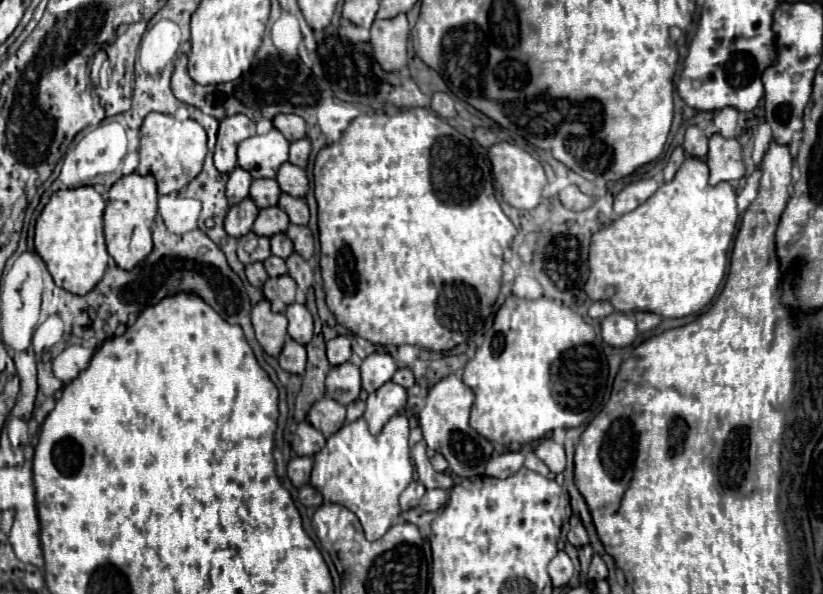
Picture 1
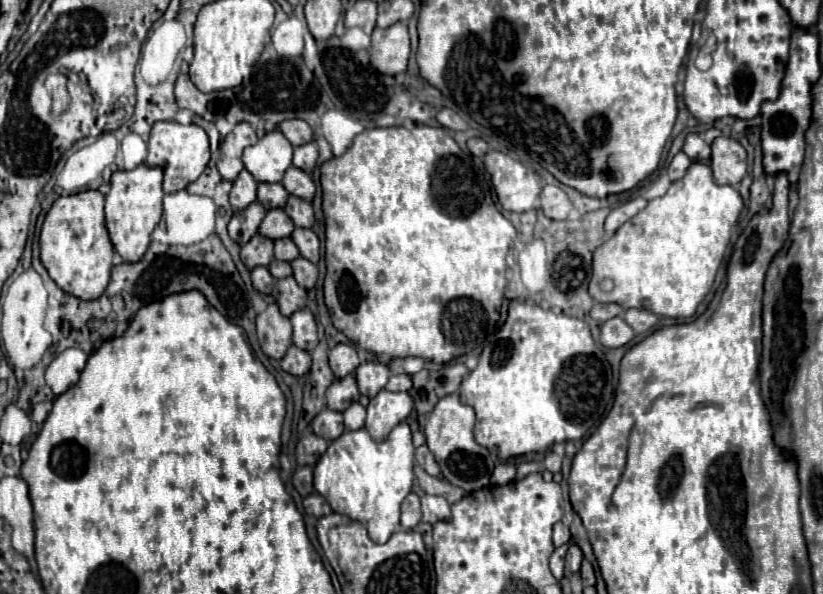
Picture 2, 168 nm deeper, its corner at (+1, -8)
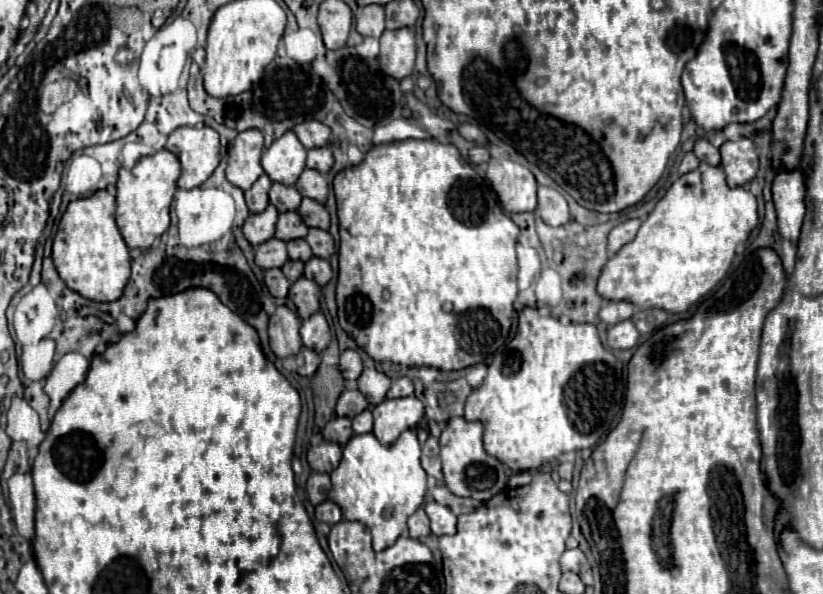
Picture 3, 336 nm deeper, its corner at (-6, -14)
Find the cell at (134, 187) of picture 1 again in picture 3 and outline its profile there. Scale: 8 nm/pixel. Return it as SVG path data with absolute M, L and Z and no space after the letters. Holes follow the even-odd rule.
M158 150L152 156L142 156L132 170L120 170L118 174L118 210L116 224L128 248L148 248L170 226L170 202L176 192L176 180L180 176L180 160L170 150Z

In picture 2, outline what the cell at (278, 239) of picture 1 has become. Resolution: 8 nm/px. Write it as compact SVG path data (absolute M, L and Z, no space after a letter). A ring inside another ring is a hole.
M281 238L281 240L275 240L275 258L277 260L285 260L285 262L291 262L299 256L299 250L297 246L293 244L291 238Z

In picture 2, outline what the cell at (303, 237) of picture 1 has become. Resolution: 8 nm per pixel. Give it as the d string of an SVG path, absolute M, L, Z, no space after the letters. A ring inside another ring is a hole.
M295 228L291 234L291 240L297 244L299 254L303 258L307 258L309 262L317 264L319 262L319 238L315 236L313 230L305 230L305 228Z

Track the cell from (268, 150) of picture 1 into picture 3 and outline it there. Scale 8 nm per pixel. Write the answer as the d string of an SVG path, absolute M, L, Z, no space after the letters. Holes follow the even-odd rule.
M288 130L264 152L262 166L272 182L292 186L306 168L306 152L296 134Z

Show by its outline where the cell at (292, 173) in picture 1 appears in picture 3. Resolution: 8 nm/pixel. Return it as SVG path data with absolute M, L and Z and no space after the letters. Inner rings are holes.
M306 168L300 174L300 178L296 182L296 190L302 196L312 198L312 200L316 200L320 204L324 204L326 198L328 198L328 182L326 182L326 178L318 170L312 170L312 168Z

